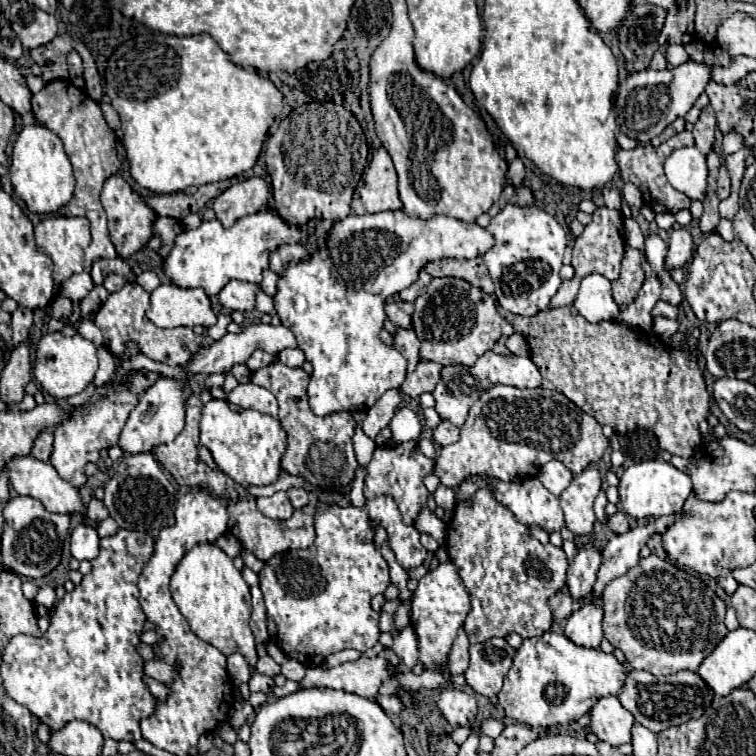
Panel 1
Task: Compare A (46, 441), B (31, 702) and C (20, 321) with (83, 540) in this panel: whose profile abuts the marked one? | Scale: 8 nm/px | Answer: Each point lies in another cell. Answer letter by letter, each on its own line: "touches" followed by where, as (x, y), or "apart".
A: apart
B: touches (98, 551)
C: apart

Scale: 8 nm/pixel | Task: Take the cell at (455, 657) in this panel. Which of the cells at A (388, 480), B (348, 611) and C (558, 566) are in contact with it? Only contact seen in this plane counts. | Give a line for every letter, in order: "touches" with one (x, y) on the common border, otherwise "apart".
A: apart
B: apart
C: touches (466, 634)

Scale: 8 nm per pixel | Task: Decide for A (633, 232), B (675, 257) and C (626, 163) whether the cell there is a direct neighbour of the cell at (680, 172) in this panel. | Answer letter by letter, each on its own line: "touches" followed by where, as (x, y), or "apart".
A: apart
B: apart
C: touches (666, 175)

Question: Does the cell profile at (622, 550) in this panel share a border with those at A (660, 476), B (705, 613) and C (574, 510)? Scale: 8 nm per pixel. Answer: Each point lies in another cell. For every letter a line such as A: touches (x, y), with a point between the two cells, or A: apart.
A: touches (666, 514)
B: touches (614, 578)
C: apart

